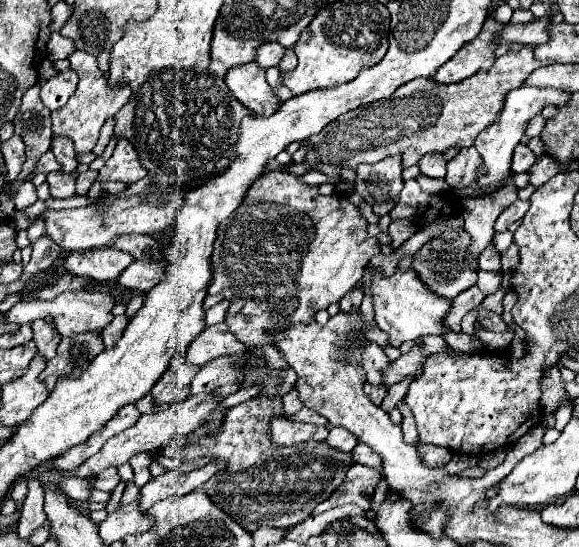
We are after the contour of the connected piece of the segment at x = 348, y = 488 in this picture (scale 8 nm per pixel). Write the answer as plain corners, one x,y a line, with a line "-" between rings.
358,463
352,465
348,469
344,483
324,503
320,503
314,513
322,513
326,509
340,507
340,505
346,505
346,503
356,503
364,511
371,510
370,496
373,495
380,479
382,479
380,471
366,467
366,465
358,465

